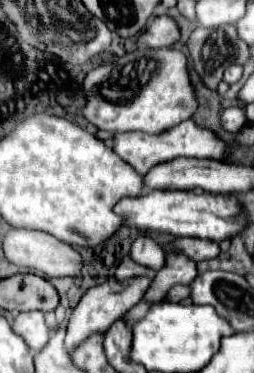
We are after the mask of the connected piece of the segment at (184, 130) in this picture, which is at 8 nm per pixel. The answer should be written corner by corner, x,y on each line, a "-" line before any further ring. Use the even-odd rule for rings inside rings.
192,119
182,121
180,125
160,133
160,135
148,135
148,133
114,133
112,149
134,167
136,173
144,175
154,165
162,161
170,161
176,157
198,157
198,159
222,159
226,155
226,145
208,129
198,127

